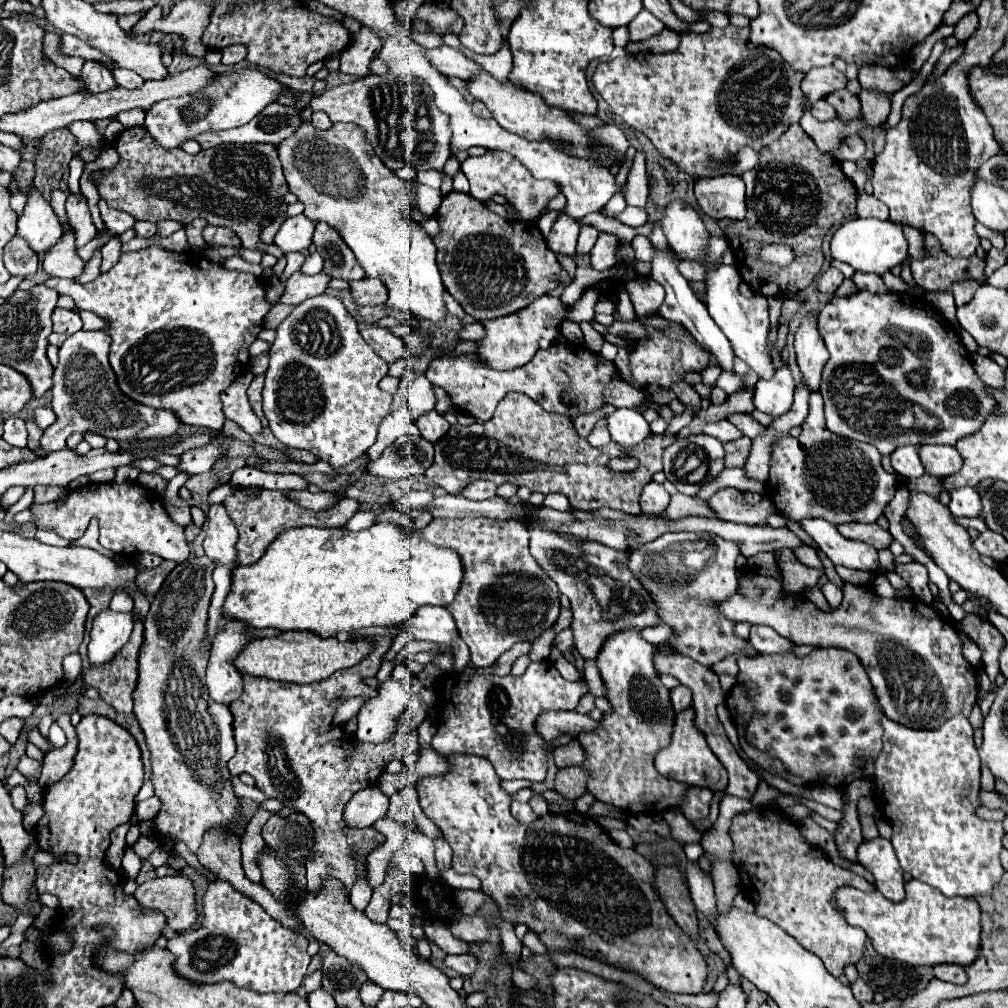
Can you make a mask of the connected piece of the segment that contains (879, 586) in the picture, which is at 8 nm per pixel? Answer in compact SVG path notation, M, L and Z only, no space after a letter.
M877 576L873 582L873 590L879 598L895 598L895 588L889 584L885 576Z

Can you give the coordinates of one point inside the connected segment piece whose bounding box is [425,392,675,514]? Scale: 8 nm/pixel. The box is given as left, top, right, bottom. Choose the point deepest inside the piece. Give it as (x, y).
(524, 445)

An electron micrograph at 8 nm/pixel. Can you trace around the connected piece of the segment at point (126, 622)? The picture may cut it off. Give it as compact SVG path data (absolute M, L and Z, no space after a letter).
M111 608L101 610L93 618L91 642L89 642L89 662L91 666L101 666L115 658L123 644L127 644L133 630L131 612L113 612Z

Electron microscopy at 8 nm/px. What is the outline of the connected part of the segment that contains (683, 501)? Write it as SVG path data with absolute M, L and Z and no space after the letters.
M681 492L671 496L669 508L663 512L667 518L681 518L685 514L699 514L699 516L713 516L711 508L707 508L707 502L703 500L691 500L691 496L685 496Z

